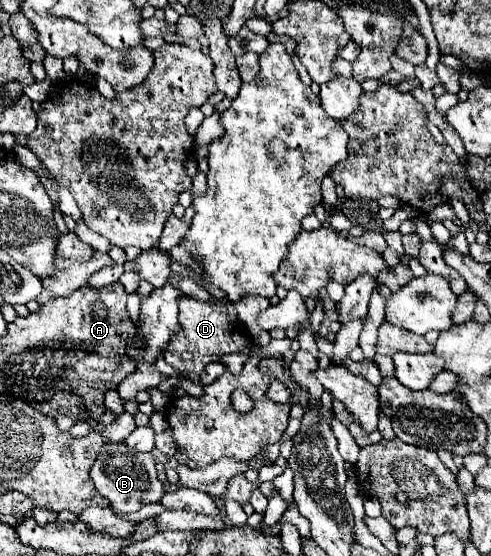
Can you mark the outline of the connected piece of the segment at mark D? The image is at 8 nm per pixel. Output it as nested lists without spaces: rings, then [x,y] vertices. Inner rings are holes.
[[[183,297],[179,301],[179,321],[183,325],[183,331],[177,333],[165,351],[165,361],[179,373],[197,373],[209,365],[221,361],[225,353],[243,351],[251,345],[249,337],[243,333],[233,333],[233,325],[227,319],[227,315],[217,307],[199,307],[201,303],[189,297]]]

